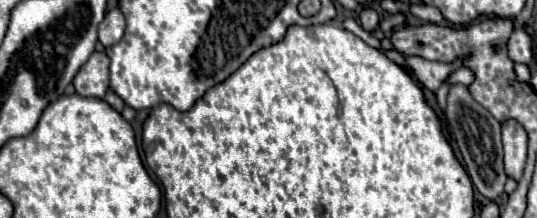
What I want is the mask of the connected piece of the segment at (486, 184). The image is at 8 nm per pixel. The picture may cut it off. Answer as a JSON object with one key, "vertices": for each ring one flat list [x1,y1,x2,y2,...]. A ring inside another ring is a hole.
{"vertices":[[453,85,449,89,447,97,447,119,453,127,457,147,463,155,467,175,473,181,475,189,485,195,489,201,495,201,501,197,507,175,503,171,503,147,501,147,501,125,499,121,485,109,471,99,471,93,467,91,465,85]]}

